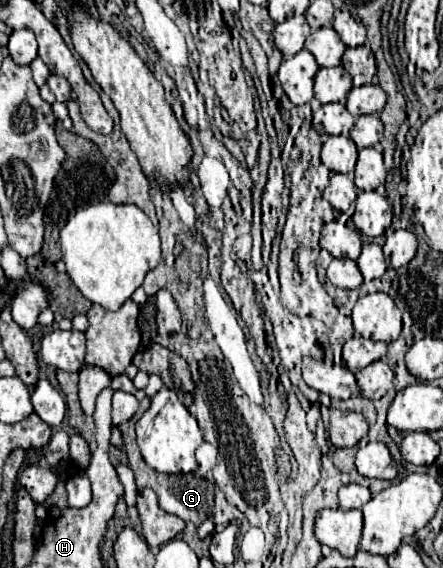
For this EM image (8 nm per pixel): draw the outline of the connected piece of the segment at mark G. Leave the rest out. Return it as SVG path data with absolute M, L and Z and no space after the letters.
M145 398L145 400L141 402L139 412L137 412L129 422L125 422L125 424L119 426L121 432L123 432L123 444L125 444L127 458L129 458L129 468L131 468L133 474L135 474L137 490L139 490L139 492L141 492L143 488L153 488L155 494L157 494L157 498L159 498L159 508L165 510L165 512L169 512L169 514L179 516L181 520L185 520L187 526L185 526L185 530L183 530L179 536L181 536L193 550L201 552L201 550L203 550L203 544L201 544L199 538L197 538L197 526L199 526L205 518L211 516L211 510L213 510L213 484L211 484L209 480L199 478L197 474L177 474L177 476L159 474L159 472L151 470L151 468L143 462L143 456L141 456L137 444L135 444L135 424L137 424L137 420L141 418L141 414L145 412L147 402L149 402L149 400Z

